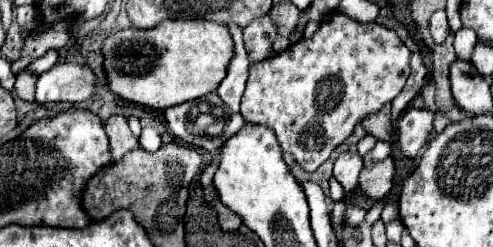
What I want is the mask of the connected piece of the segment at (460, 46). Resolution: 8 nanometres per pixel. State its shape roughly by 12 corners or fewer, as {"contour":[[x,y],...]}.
{"contour":[[461,28],[455,32],[455,54],[469,60],[477,36],[473,30]]}

